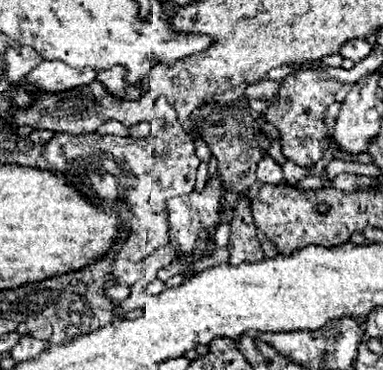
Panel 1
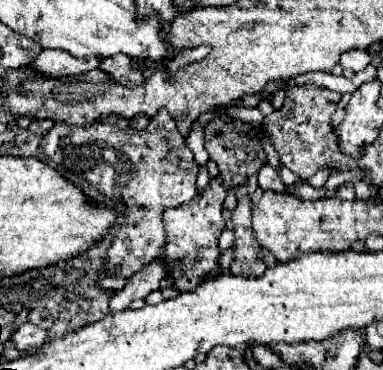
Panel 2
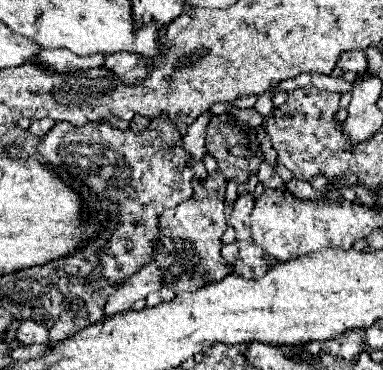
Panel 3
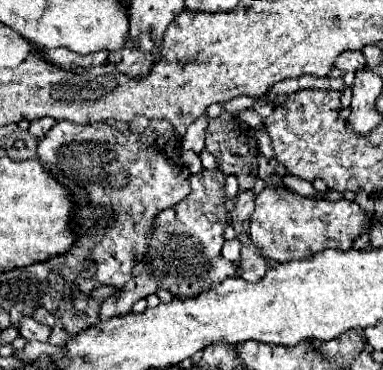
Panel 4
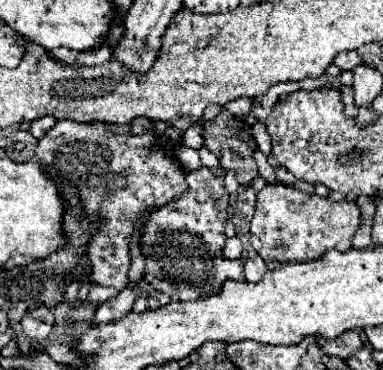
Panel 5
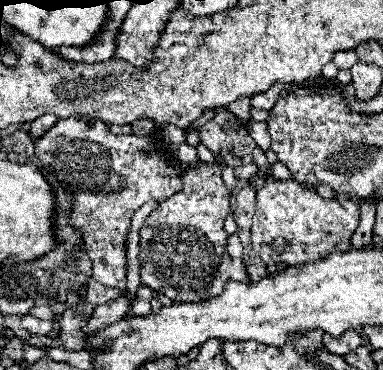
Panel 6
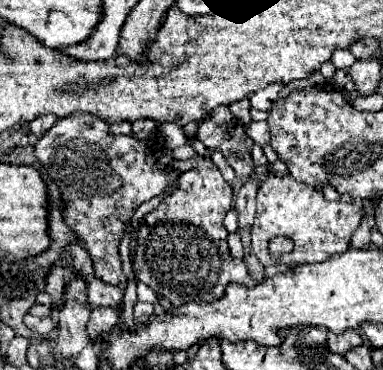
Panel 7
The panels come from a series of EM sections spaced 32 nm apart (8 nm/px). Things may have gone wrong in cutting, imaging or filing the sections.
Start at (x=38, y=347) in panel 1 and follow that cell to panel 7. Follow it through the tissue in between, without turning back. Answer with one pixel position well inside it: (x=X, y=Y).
(x=43, y=326)

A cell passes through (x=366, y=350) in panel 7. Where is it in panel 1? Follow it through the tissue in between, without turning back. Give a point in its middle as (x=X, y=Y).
(x=376, y=367)

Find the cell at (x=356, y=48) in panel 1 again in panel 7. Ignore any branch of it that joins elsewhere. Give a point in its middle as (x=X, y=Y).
(x=344, y=59)

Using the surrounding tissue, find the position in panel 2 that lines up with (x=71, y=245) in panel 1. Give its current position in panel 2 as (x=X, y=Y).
(x=71, y=235)

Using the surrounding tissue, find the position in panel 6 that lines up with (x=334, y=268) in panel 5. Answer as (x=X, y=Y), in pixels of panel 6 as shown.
(x=334, y=268)

